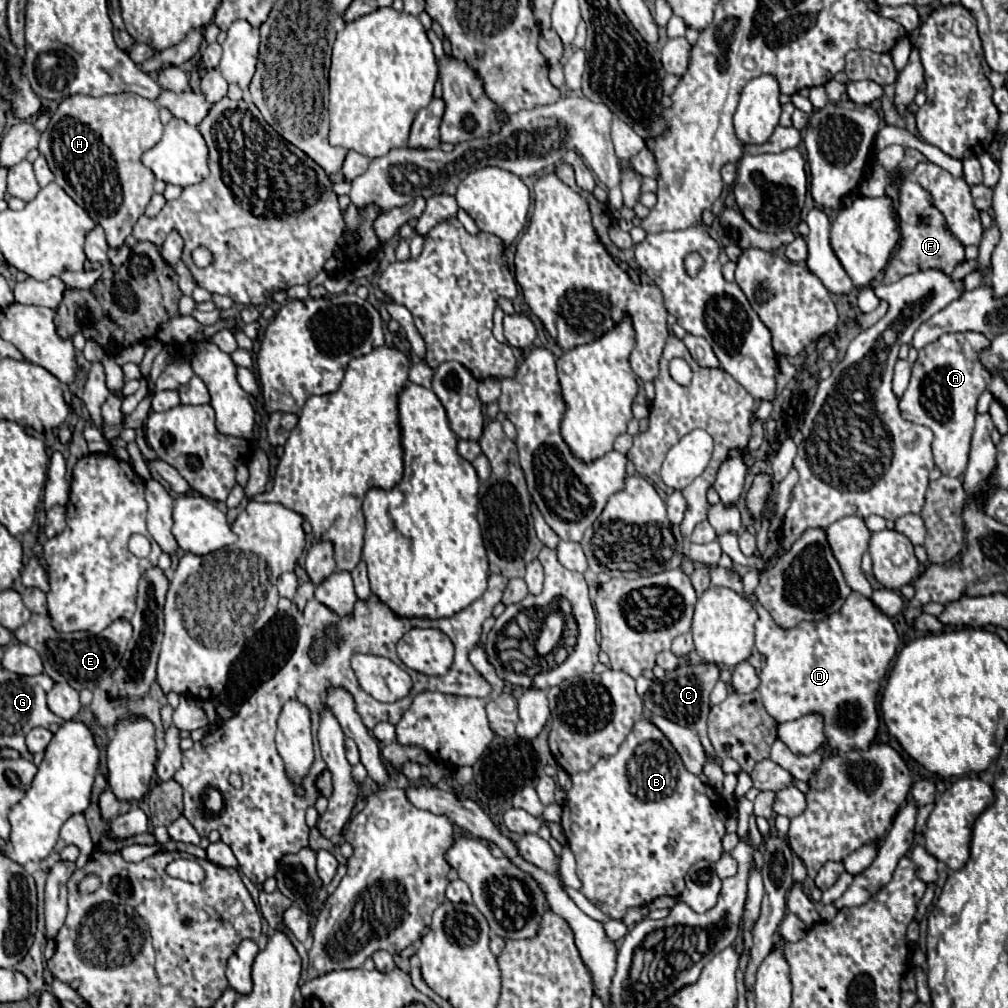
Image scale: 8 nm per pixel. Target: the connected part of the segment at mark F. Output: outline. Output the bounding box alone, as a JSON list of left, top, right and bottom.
[883,179,965,283]

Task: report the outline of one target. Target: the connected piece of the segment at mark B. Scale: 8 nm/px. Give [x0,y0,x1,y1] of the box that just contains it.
[561,719,727,919]

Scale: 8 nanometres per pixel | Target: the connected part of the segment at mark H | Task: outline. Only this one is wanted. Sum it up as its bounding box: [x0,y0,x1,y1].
[37,93,161,249]

